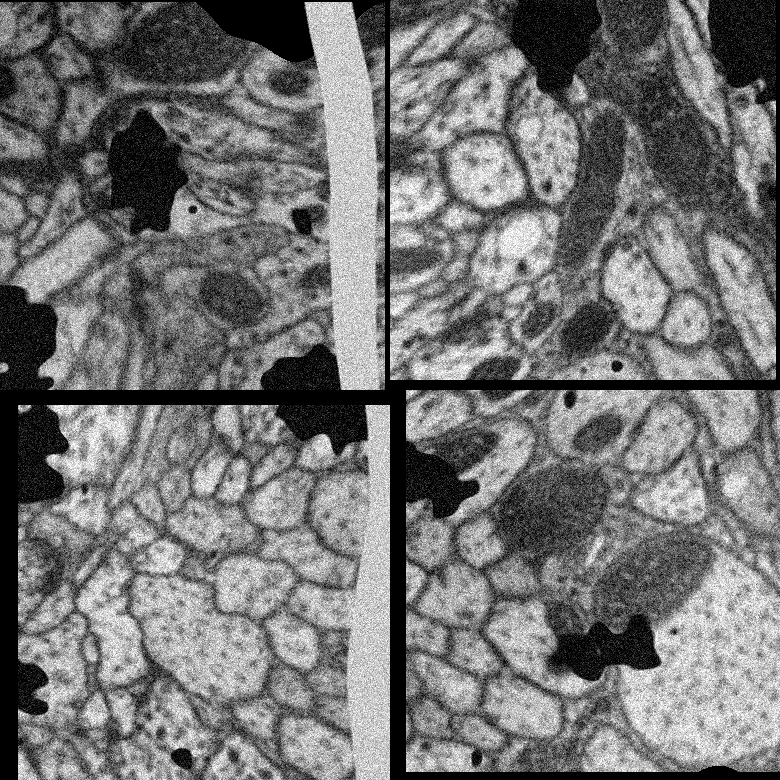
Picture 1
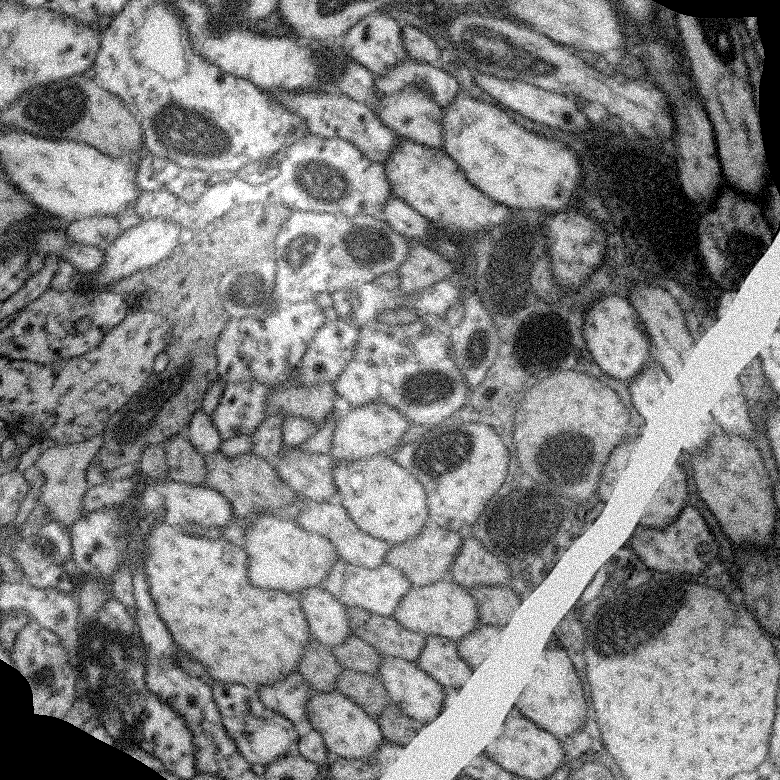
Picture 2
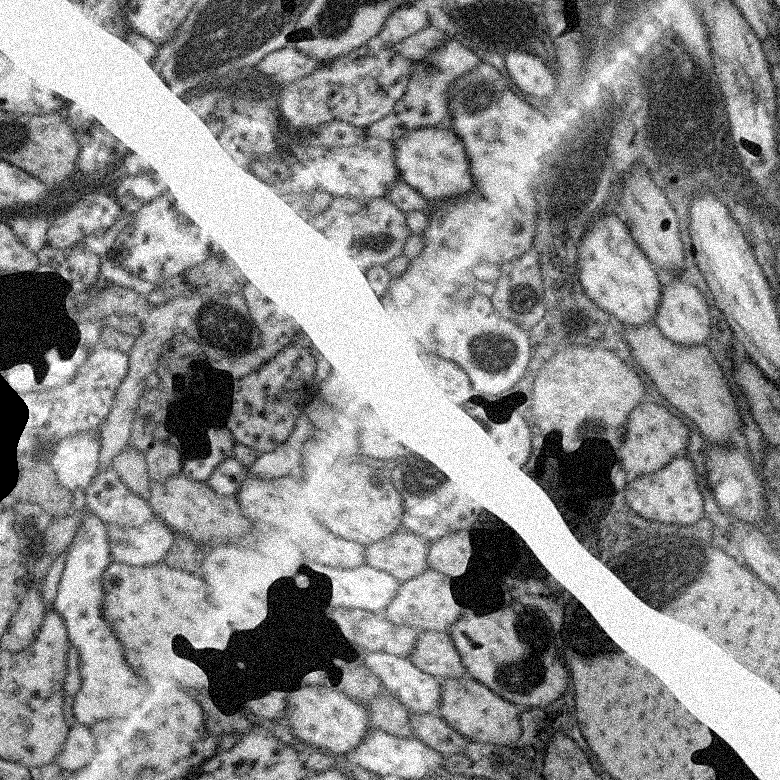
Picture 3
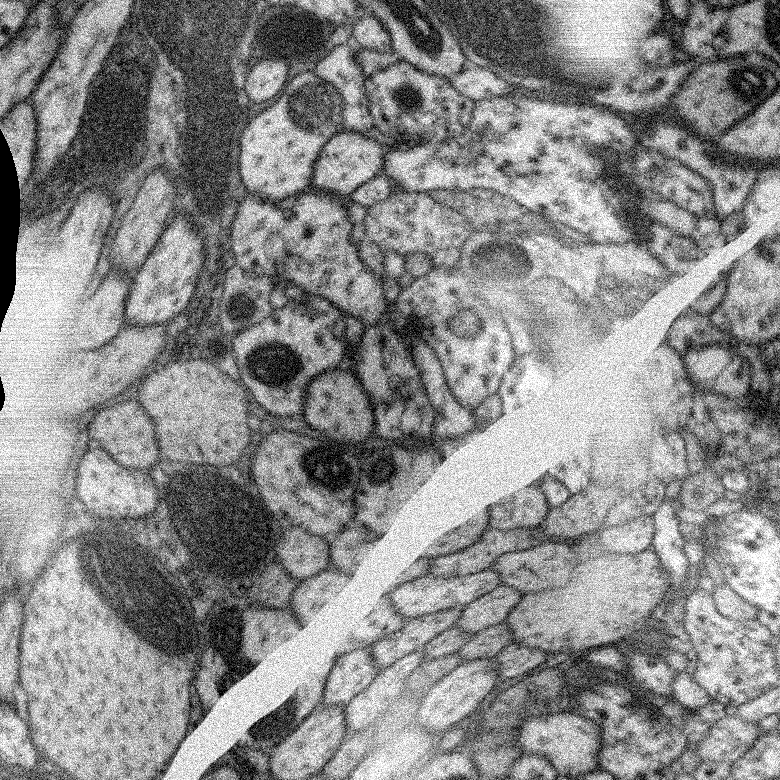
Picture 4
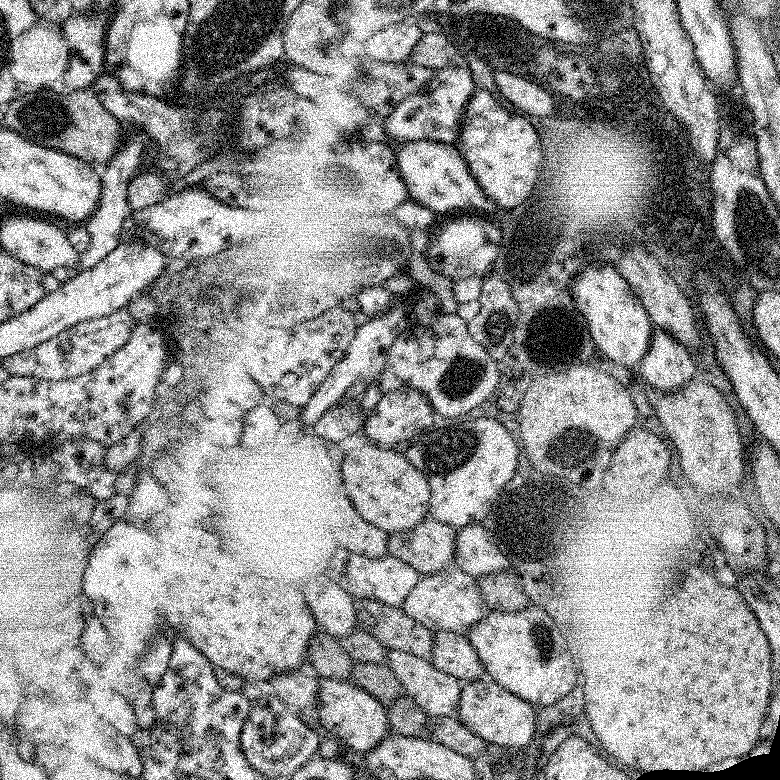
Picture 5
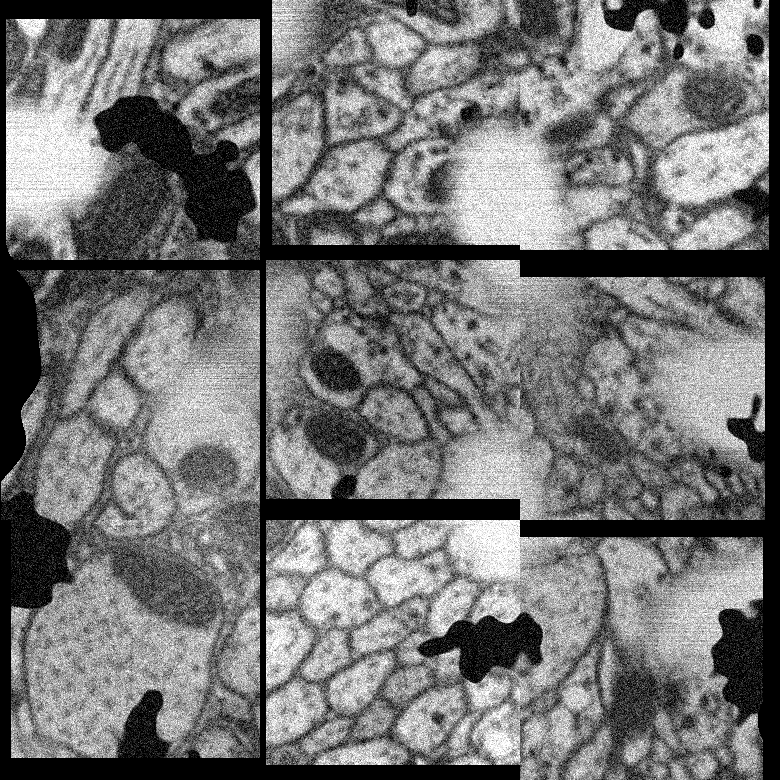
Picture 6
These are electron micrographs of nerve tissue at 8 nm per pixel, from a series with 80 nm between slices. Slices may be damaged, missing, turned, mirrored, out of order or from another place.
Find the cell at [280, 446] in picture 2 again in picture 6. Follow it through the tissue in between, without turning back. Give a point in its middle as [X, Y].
[425, 352]

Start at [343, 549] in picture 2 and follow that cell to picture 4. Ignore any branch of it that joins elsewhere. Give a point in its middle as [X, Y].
[475, 559]

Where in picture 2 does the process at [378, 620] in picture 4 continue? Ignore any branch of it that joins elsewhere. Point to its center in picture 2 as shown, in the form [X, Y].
[446, 609]

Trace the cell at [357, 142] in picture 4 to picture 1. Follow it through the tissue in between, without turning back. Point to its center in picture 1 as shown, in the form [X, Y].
[487, 170]

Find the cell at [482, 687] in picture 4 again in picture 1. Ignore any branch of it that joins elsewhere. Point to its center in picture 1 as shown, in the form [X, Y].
[309, 745]

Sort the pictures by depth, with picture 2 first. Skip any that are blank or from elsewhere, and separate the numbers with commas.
2, 6, 5, 1, 3, 4

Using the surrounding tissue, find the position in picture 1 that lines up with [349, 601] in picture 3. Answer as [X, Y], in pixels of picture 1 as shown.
[333, 619]

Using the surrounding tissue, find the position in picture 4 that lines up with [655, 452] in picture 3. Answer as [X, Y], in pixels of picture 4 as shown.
[118, 449]

